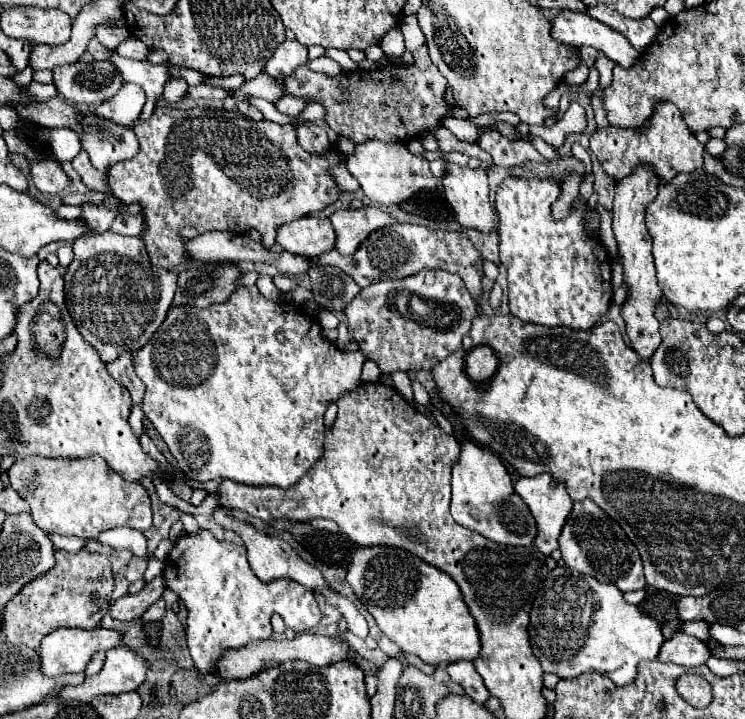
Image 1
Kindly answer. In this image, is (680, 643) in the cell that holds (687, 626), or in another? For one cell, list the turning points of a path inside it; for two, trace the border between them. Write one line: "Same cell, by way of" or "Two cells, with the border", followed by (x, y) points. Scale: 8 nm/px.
Two cells, with the border (679, 632), (692, 634), (694, 637), (697, 637), (698, 639), (705, 641)

